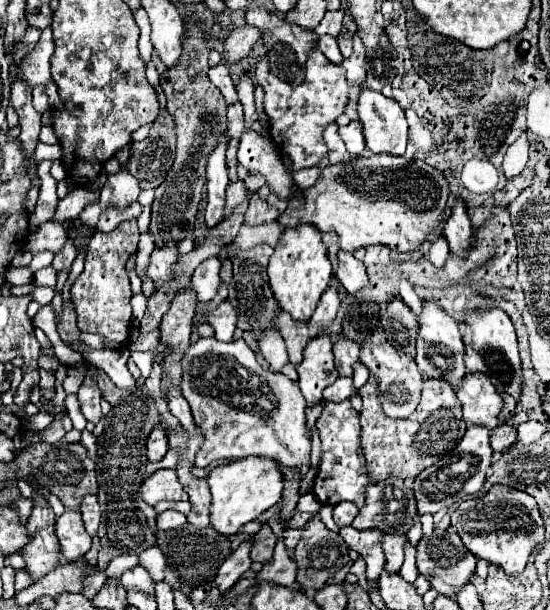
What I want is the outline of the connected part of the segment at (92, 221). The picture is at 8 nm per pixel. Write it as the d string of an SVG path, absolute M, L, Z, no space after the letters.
M95 202L95 204L89 204L89 206L81 212L79 220L81 220L83 226L87 226L87 228L97 228L99 216L101 216L101 208L99 208L99 204Z

